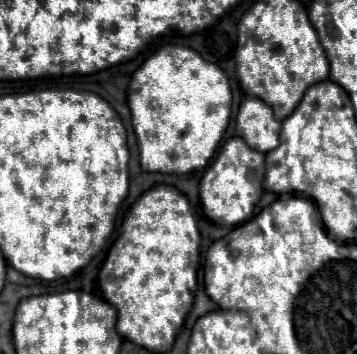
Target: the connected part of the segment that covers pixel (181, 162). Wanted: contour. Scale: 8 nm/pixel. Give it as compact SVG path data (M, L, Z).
M164 44L132 74L128 86L132 126L146 172L186 174L206 168L218 148L232 114L232 92L220 66L206 62L196 50Z

